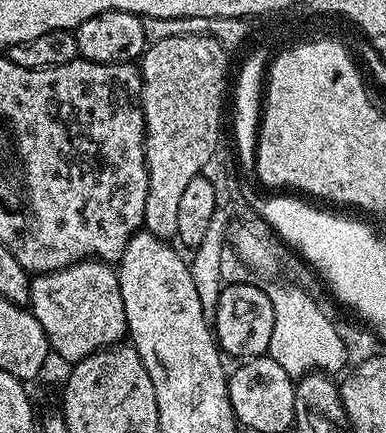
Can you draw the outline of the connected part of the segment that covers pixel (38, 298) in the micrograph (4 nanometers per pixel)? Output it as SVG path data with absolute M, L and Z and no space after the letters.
M82 259L58 271L34 274L27 306L39 325L43 325L52 354L66 359L69 365L105 347L120 344L129 330L117 272L100 259Z

